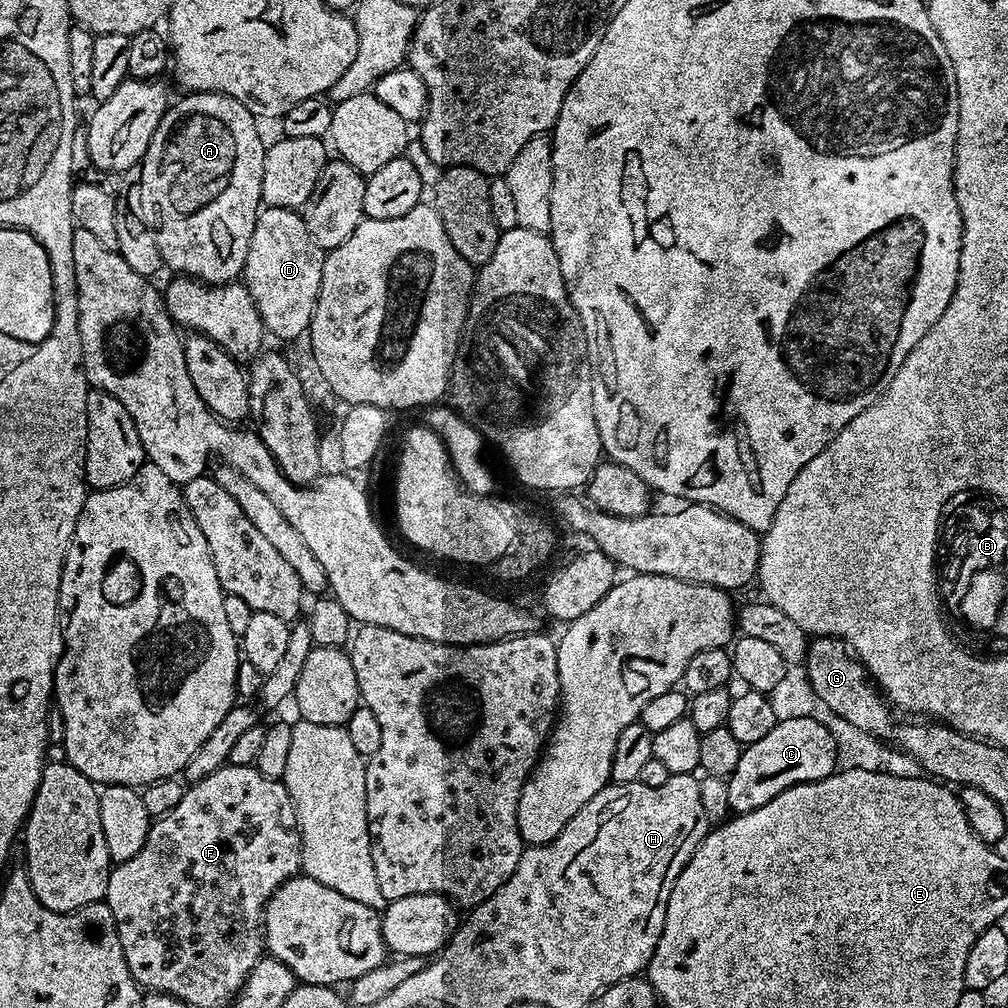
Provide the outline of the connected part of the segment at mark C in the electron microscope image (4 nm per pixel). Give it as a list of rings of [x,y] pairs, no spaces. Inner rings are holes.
[[[810,717],[776,721],[774,730],[770,730],[766,738],[758,738],[758,742],[747,745],[741,751],[737,766],[726,780],[729,809],[736,814],[758,810],[758,806],[766,806],[770,798],[788,788],[824,780],[837,768],[834,738],[826,726]]]

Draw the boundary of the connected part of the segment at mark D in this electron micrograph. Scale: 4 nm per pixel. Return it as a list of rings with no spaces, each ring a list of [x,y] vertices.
[[[265,207],[259,213],[256,229],[250,238],[250,250],[246,254],[242,283],[254,298],[258,314],[262,318],[265,329],[272,332],[280,340],[294,341],[312,324],[312,315],[318,302],[318,294],[322,286],[322,266],[326,252],[310,238],[310,230],[306,230],[304,217],[299,211],[290,208]]]

